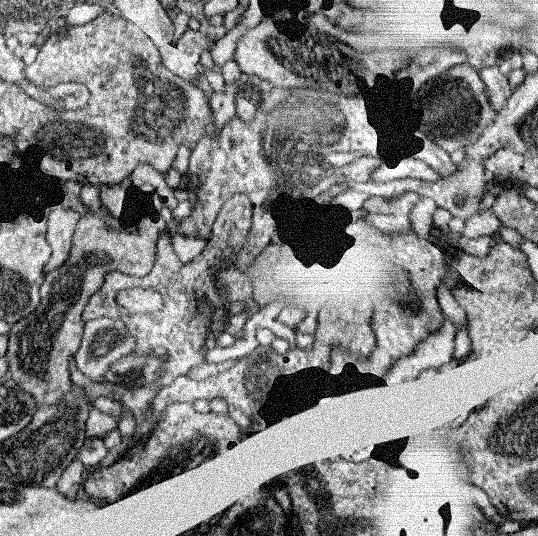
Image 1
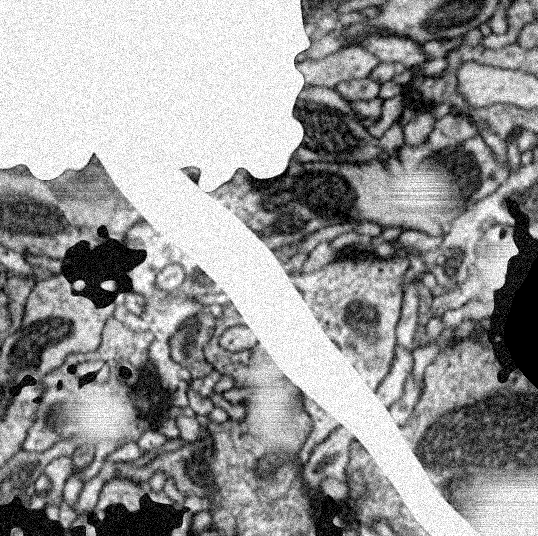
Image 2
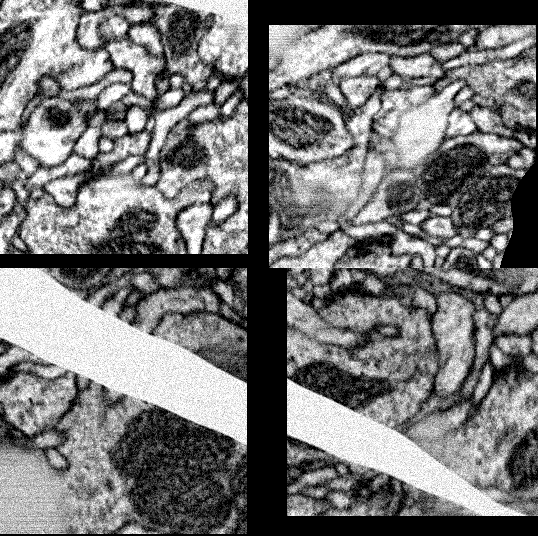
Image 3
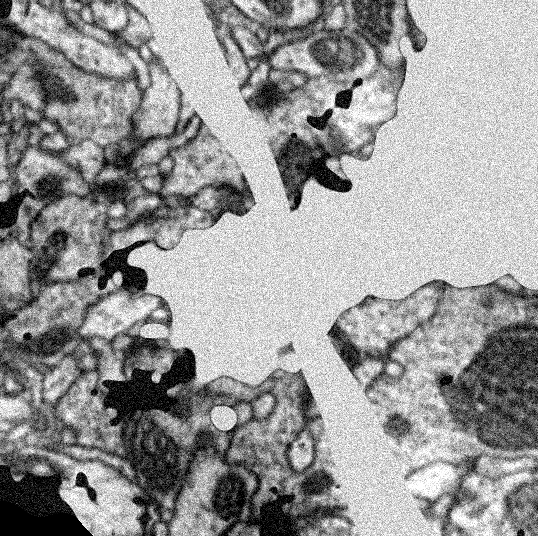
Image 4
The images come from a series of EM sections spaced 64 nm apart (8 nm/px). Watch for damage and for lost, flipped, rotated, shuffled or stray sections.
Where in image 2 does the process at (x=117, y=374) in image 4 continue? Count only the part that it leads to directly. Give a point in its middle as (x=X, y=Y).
(x=73, y=488)

